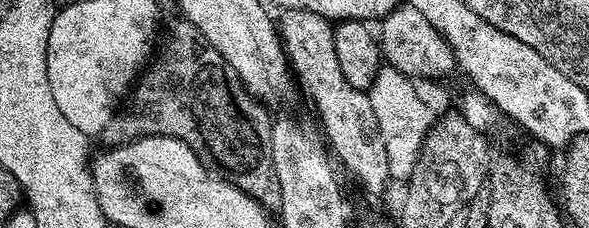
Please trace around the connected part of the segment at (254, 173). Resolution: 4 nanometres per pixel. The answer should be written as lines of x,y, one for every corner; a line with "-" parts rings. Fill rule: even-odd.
177,16
170,24
169,35
163,42
164,38
151,65
132,87
127,101
99,135
100,141
115,147
124,142
132,142
135,138
147,138
154,134
162,134
164,138
181,138
200,156
202,162
216,167
225,181
251,196
260,206
273,212
280,211
279,176
275,176
275,160
271,156
273,122
265,111
268,109
249,93
243,80
239,80
235,68
231,68
231,64
223,60
221,53
184,16

